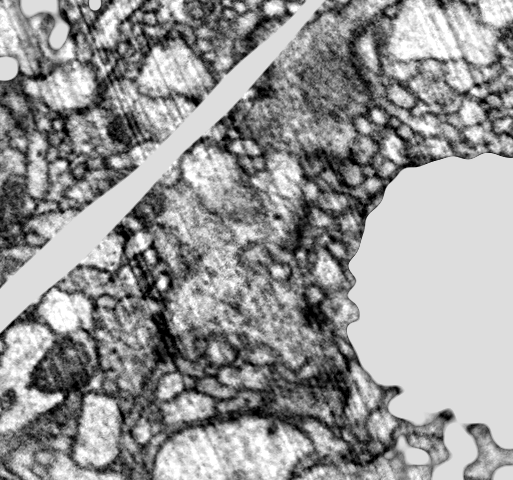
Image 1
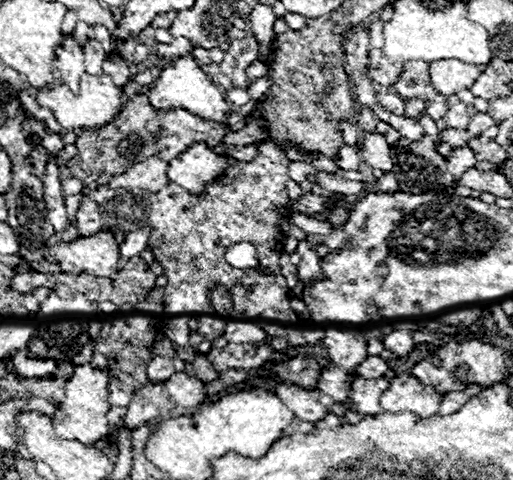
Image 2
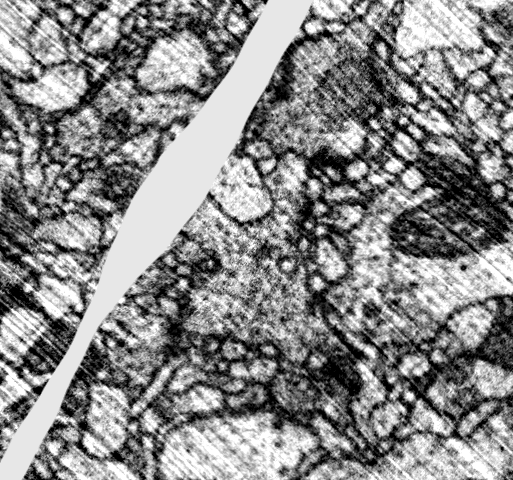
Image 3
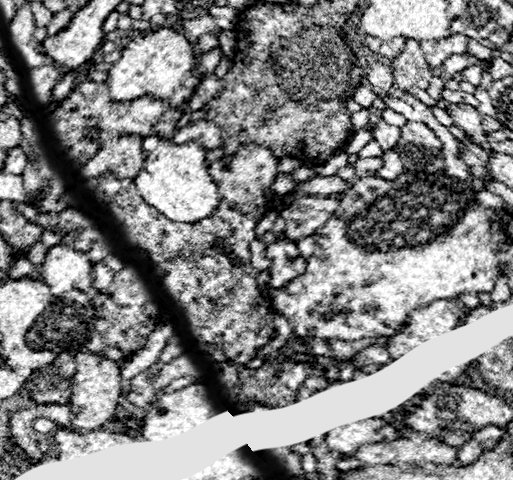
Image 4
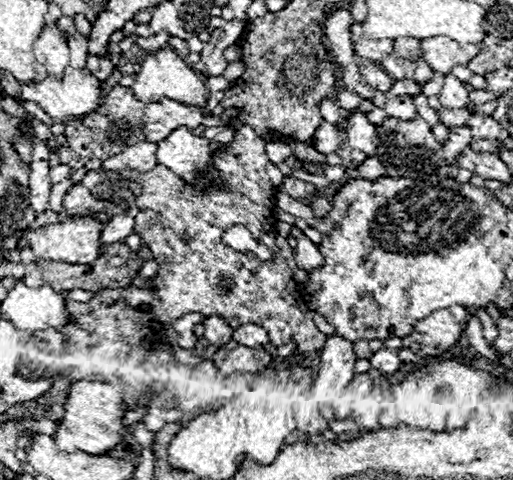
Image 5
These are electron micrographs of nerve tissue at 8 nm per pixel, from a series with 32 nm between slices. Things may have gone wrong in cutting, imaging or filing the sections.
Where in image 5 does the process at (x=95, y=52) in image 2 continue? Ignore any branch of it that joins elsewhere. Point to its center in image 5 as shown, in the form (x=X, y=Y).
(x=78, y=44)

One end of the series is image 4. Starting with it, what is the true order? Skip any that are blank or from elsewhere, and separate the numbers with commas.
4, 3, 1, 5, 2

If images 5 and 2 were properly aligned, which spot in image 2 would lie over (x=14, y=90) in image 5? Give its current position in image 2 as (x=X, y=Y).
(x=28, y=96)

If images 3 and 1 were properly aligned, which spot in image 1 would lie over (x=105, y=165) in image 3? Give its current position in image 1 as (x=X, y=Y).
(x=114, y=167)

